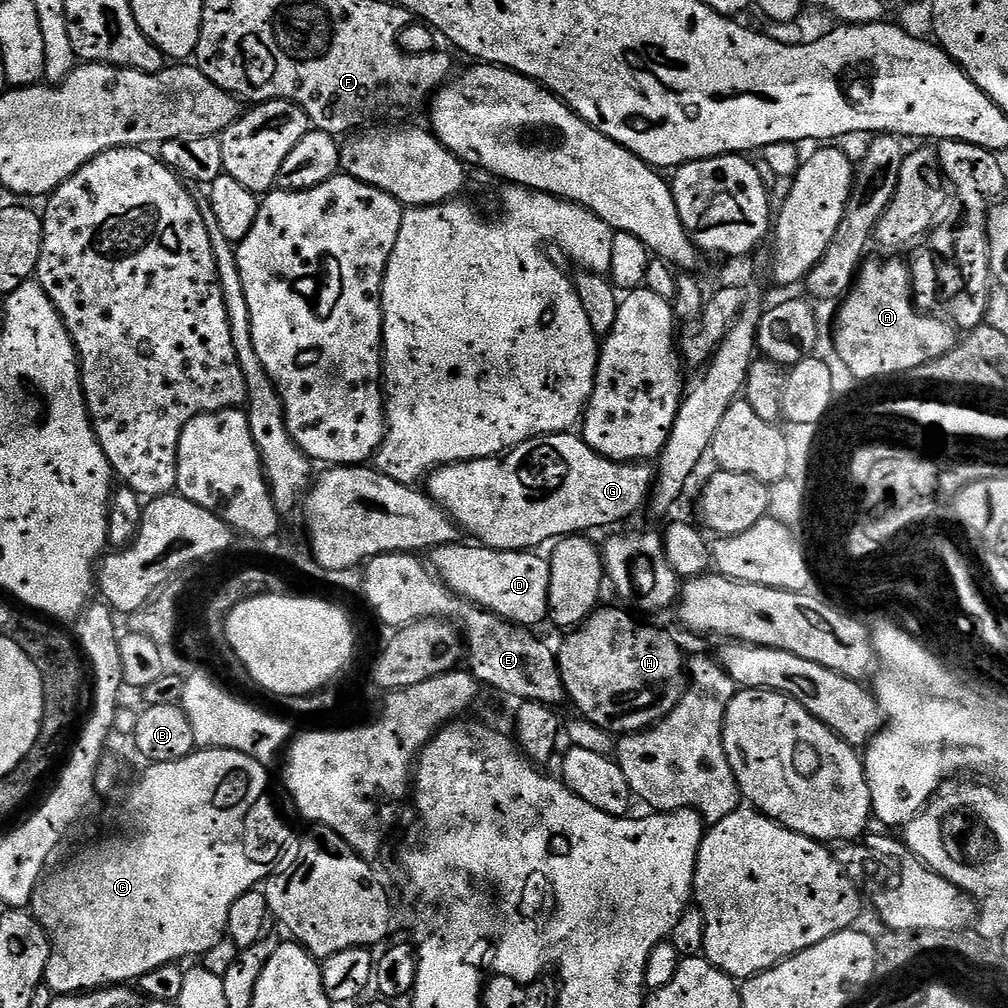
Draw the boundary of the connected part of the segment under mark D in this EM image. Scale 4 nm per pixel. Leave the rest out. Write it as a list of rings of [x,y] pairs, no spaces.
[[[464,543],[447,544],[432,549],[430,553],[435,575],[453,596],[521,626],[533,626],[548,620],[550,566],[545,557],[539,556],[539,551],[503,552]]]

